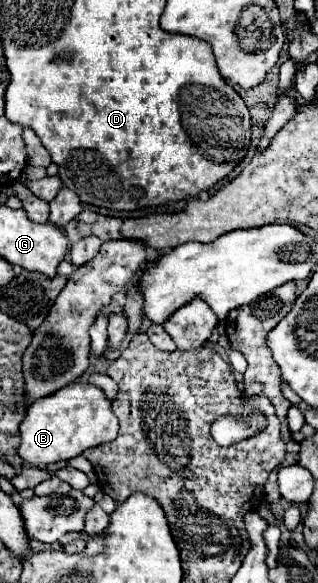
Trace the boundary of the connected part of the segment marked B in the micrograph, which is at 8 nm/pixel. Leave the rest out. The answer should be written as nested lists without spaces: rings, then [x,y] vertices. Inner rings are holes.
[[[73,382],[57,390],[57,394],[33,402],[21,422],[19,456],[31,466],[47,466],[55,462],[69,462],[87,448],[113,442],[117,438],[119,422],[111,410],[111,402],[101,388],[93,384]]]

